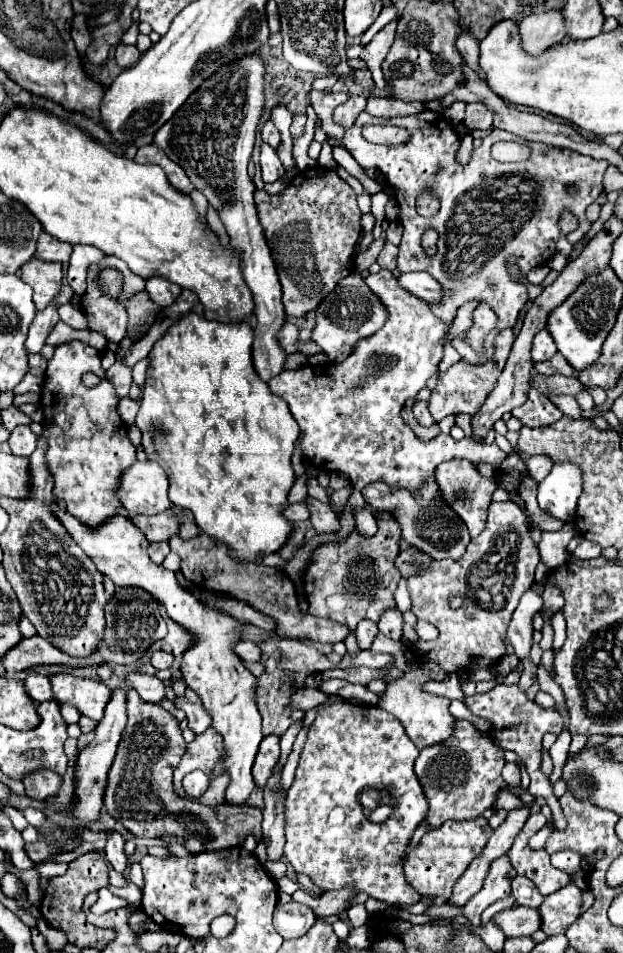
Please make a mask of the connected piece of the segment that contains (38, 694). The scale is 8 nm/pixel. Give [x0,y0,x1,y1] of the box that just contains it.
[24,672,52,702]

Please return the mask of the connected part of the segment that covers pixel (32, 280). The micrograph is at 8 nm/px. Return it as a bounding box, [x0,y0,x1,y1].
[20,258,62,310]

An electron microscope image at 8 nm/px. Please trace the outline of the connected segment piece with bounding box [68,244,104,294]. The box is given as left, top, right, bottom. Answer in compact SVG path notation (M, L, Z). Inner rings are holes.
M76 244L72 246L72 254L70 254L70 266L68 266L68 282L72 284L76 294L84 294L86 292L86 274L88 268L96 262L100 262L104 258L104 252L86 244Z

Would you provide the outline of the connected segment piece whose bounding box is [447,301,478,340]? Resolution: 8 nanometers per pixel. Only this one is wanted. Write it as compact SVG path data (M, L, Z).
M470 301L461 306L457 315L452 323L452 330L448 334L448 340L452 340L456 334L465 334L472 325L472 312L476 308L478 303L476 301Z

